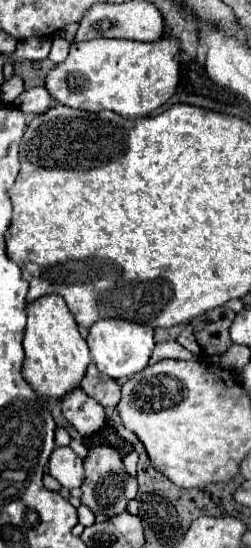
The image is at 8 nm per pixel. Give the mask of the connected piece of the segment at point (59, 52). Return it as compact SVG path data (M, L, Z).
M53 38L53 46L51 46L51 52L49 52L49 58L59 64L67 58L67 48L69 48L69 42L65 38Z

